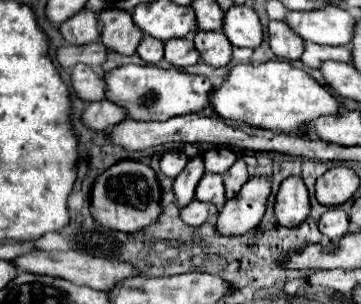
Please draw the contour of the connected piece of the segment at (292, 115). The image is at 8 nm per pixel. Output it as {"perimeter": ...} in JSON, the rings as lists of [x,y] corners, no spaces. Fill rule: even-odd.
{"perimeter":[[[271,60],[259,66],[235,66],[225,82],[211,92],[211,106],[221,118],[241,120],[253,128],[305,134],[305,128],[311,120],[339,114],[341,100],[313,80],[305,70],[299,70],[289,62]]]}

